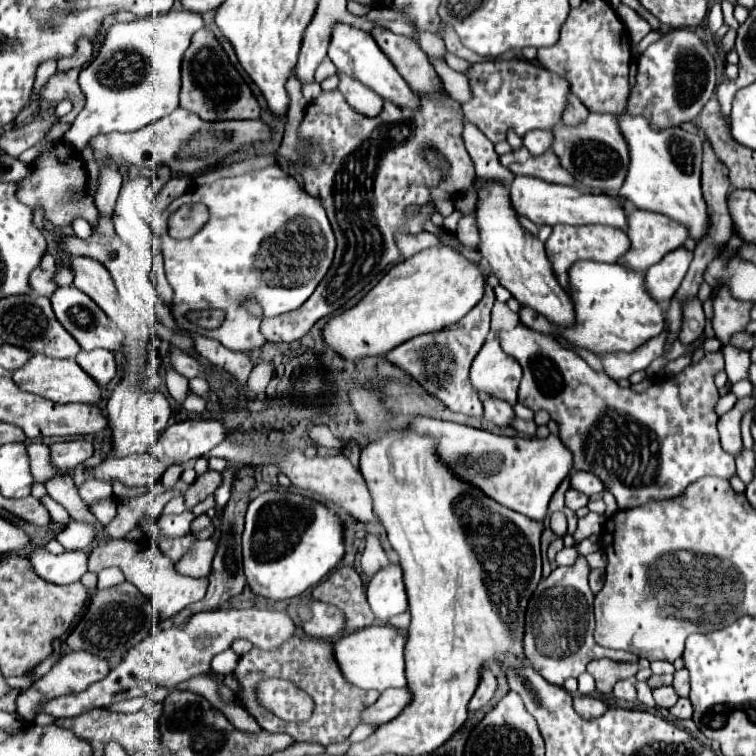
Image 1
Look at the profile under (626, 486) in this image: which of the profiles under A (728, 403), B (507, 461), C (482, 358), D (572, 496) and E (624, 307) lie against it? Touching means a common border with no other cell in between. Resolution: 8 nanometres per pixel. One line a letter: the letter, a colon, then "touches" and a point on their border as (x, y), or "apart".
A: touches (714, 408)
B: touches (569, 450)
C: touches (516, 361)
D: apart
E: touches (535, 330)

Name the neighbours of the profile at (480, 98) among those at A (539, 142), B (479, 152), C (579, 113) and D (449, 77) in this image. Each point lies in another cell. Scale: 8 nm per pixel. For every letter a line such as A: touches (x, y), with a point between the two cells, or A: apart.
A: touches (536, 129)
B: touches (478, 128)
C: touches (564, 108)
D: touches (471, 90)

